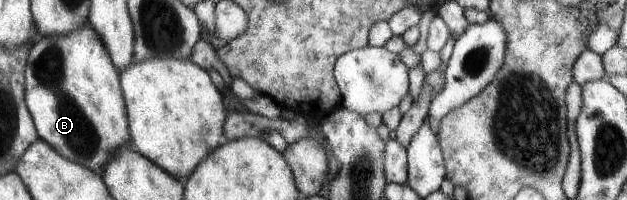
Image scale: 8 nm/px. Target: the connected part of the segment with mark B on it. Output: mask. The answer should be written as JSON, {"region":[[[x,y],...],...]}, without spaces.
{"region":[[[91,23],[81,24],[75,32],[65,36],[53,34],[35,42],[26,64],[26,103],[34,117],[38,137],[53,146],[63,158],[91,168],[93,172],[101,172],[119,146],[132,144],[119,72]]]}

